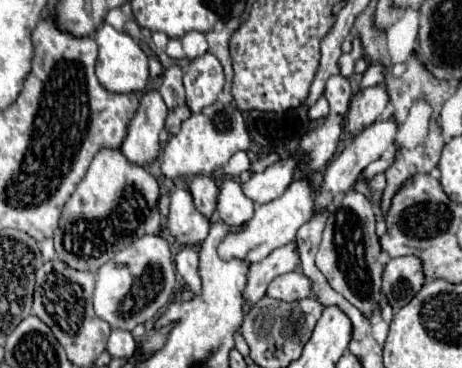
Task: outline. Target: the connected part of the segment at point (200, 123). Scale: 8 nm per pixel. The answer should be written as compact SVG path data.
M216 101L204 107L198 115L192 115L186 121L182 121L180 131L168 139L166 147L158 157L160 173L168 179L200 175L200 173L210 175L216 167L228 163L228 159L236 151L246 151L248 145L250 145L250 137L248 137L242 113L232 103L224 105Z

